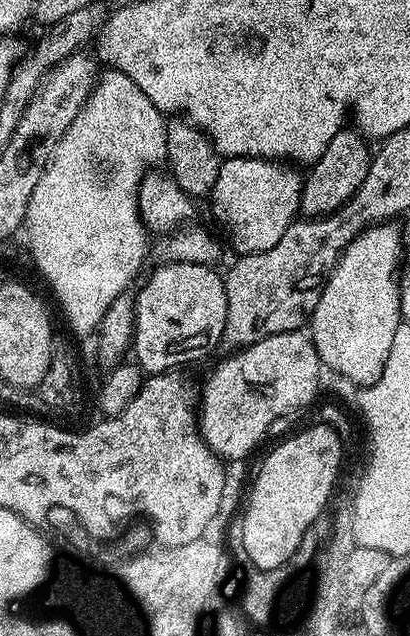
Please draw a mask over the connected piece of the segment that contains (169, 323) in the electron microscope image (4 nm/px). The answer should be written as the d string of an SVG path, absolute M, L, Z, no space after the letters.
M171 262L168 264L161 264L158 265L158 270L154 272L153 275L150 276L149 279L146 280L145 283L141 286L141 299L138 297L135 302L135 309L137 312L137 321L135 323L135 335L133 337L133 345L131 347L132 353L135 355L137 353L137 357L135 357L135 362L138 366L141 367L142 371L146 375L152 376L155 374L164 374L166 372L173 372L176 371L178 368L177 366L185 366L188 364L188 362L197 362L200 360L200 358L205 358L208 356L209 353L212 352L213 349L216 348L217 345L220 344L220 342L223 342L223 339L225 338L225 325L227 324L227 292L225 291L225 279L222 277L220 273L216 274L216 269L214 269L213 266L204 266L203 264L195 264L194 262Z

